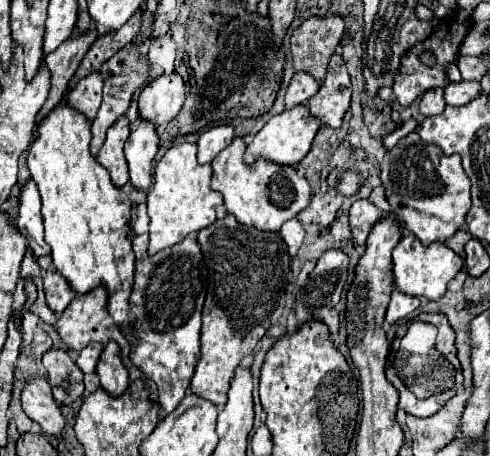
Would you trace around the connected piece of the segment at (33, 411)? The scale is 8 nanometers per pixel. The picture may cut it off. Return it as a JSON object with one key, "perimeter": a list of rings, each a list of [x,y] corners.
{"perimeter":[[[44,378],[28,380],[28,384],[22,390],[22,408],[34,422],[42,426],[42,432],[48,438],[54,438],[54,440],[62,438],[66,418],[58,402],[54,402],[48,380]]]}

